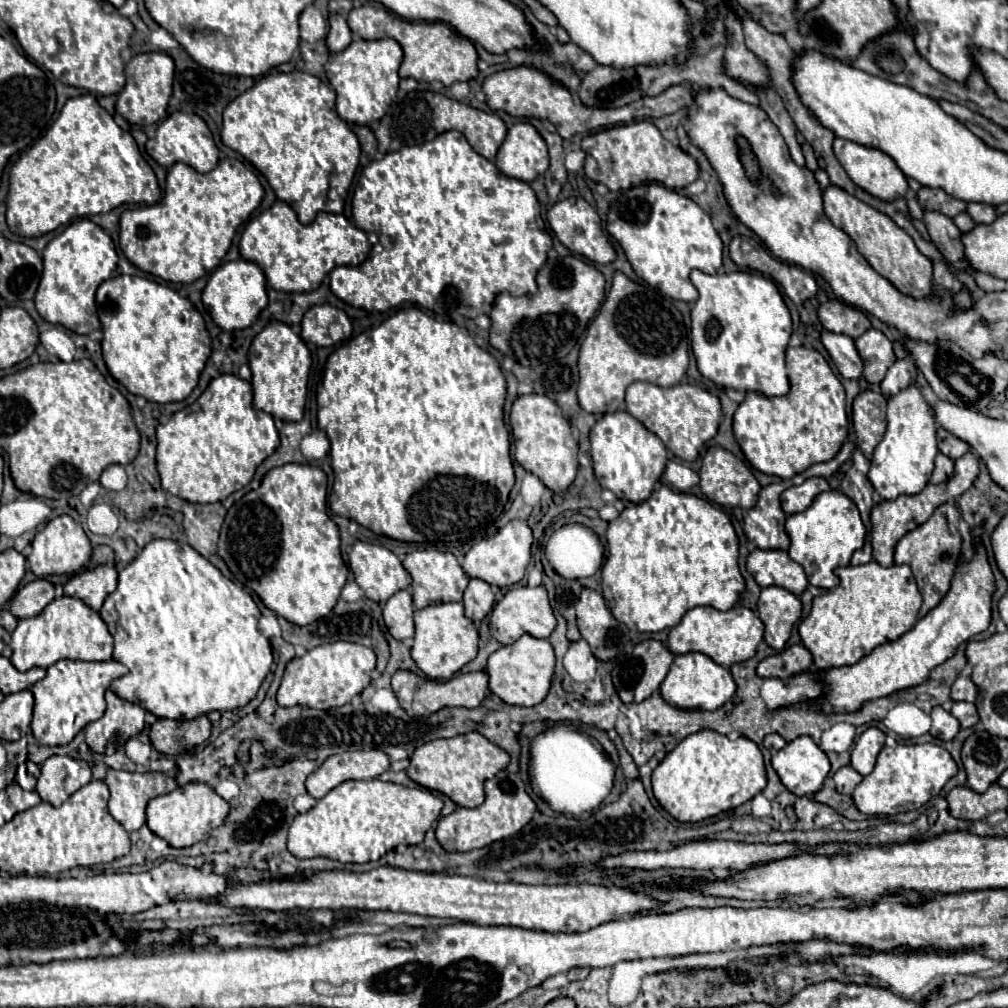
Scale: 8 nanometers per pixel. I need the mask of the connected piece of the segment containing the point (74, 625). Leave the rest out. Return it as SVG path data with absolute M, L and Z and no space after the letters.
M73 596L55 598L41 614L33 618L19 620L15 632L11 634L11 662L17 670L25 672L29 668L41 666L47 668L61 658L69 660L111 660L113 651L113 636L93 608L89 608L83 600Z

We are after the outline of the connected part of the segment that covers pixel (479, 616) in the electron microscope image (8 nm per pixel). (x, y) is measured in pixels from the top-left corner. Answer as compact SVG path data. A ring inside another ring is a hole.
M471 578L463 596L465 616L471 618L473 622L479 622L491 612L493 604L495 604L495 596L491 592L491 586L485 580Z

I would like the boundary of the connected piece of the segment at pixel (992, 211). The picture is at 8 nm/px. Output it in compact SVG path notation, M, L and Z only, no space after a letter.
M971 202L967 204L967 214L971 216L971 220L975 224L991 224L999 214L995 206L989 204L979 204L979 202Z

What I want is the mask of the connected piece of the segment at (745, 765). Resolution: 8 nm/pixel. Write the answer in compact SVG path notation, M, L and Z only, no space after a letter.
M701 730L693 736L687 736L681 744L677 744L677 748L673 748L665 756L665 760L653 772L653 794L657 802L679 822L703 822L705 818L733 810L739 804L751 800L765 786L767 786L767 776L759 746L749 738L739 736L737 740L729 740L727 736L717 734L713 730Z

